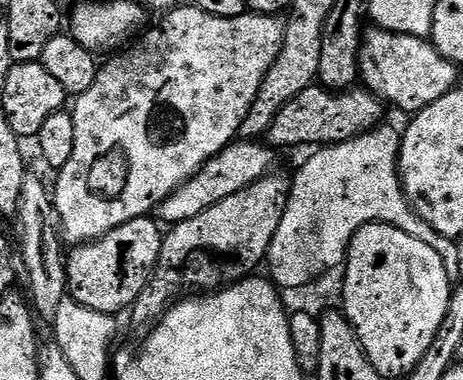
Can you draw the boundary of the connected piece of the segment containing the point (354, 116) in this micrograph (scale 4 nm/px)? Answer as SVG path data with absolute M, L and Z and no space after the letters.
M313 86L302 90L298 98L292 98L278 112L266 140L276 150L304 148L307 144L325 146L346 143L379 125L385 119L384 111L385 105L363 87L350 88L347 92L330 92L327 88Z

